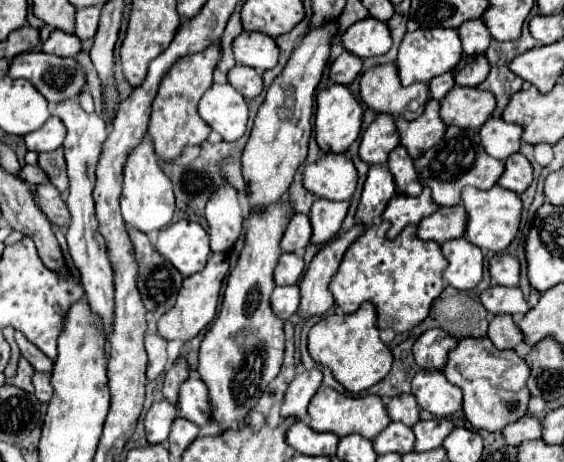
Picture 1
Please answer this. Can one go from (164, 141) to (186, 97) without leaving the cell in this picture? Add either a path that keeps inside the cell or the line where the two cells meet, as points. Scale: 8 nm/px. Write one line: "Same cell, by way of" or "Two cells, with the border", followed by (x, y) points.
Same cell, by way of (175, 119)

